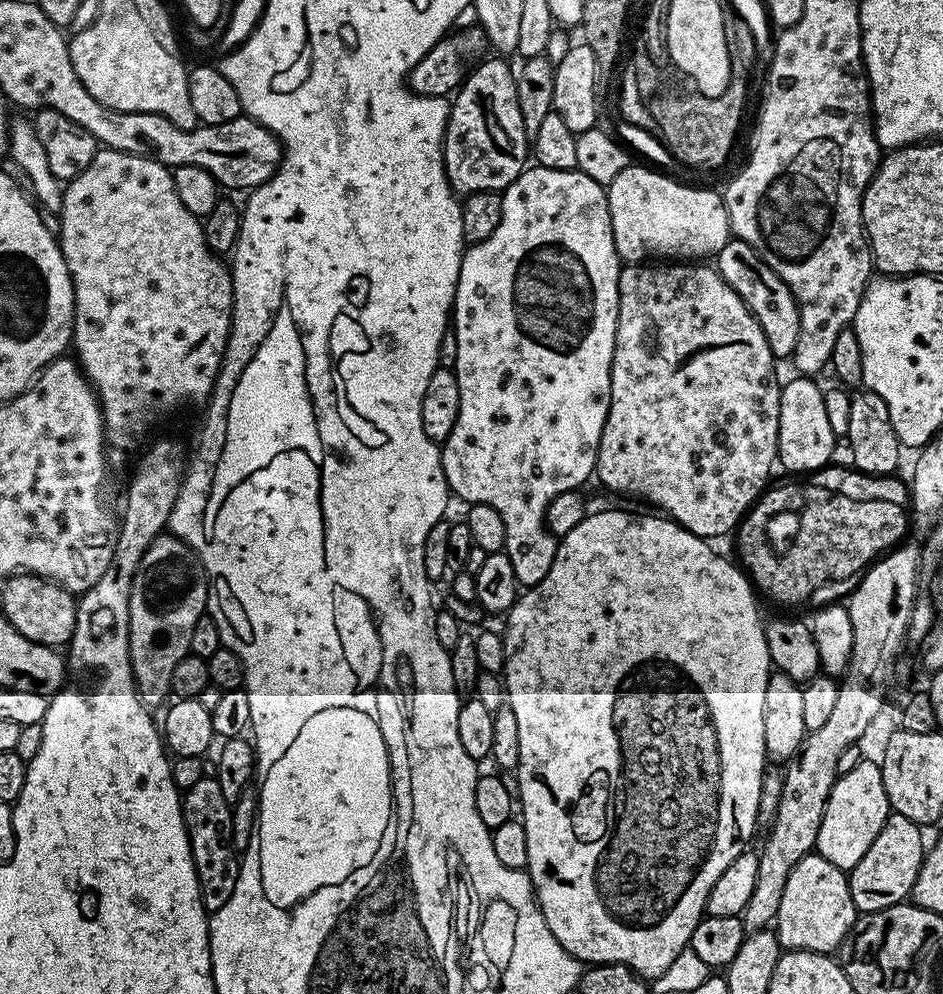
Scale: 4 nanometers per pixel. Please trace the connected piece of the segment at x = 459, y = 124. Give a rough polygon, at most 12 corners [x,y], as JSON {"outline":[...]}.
{"outline":[[485,58],[448,109],[453,192],[500,192],[530,137],[516,72]]}

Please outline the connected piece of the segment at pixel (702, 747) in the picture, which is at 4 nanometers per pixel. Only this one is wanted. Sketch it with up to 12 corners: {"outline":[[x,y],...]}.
{"outline":[[596,512],[508,609],[550,934],[645,978],[749,847],[757,593]]}

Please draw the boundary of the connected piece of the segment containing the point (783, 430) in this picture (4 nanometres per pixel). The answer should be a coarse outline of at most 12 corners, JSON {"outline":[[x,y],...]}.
{"outline":[[797,375],[780,390],[778,464],[811,474],[838,444],[824,388]]}

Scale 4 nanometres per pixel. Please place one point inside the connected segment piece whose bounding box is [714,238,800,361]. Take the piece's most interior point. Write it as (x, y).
(773, 305)

